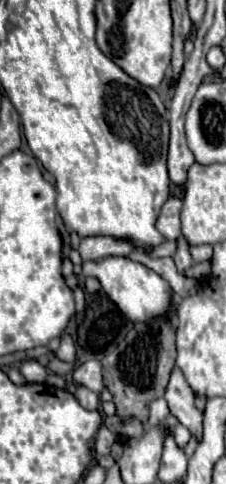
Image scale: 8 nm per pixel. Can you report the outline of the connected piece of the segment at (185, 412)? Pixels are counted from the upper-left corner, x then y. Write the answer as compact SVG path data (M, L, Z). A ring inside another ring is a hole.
M175 367L171 371L167 391L165 391L163 397L169 403L171 415L175 415L179 419L179 423L183 423L191 433L201 437L203 415L195 409L195 403L193 403L195 401L195 391L191 391L191 385L183 379L183 373L179 371L179 367Z

